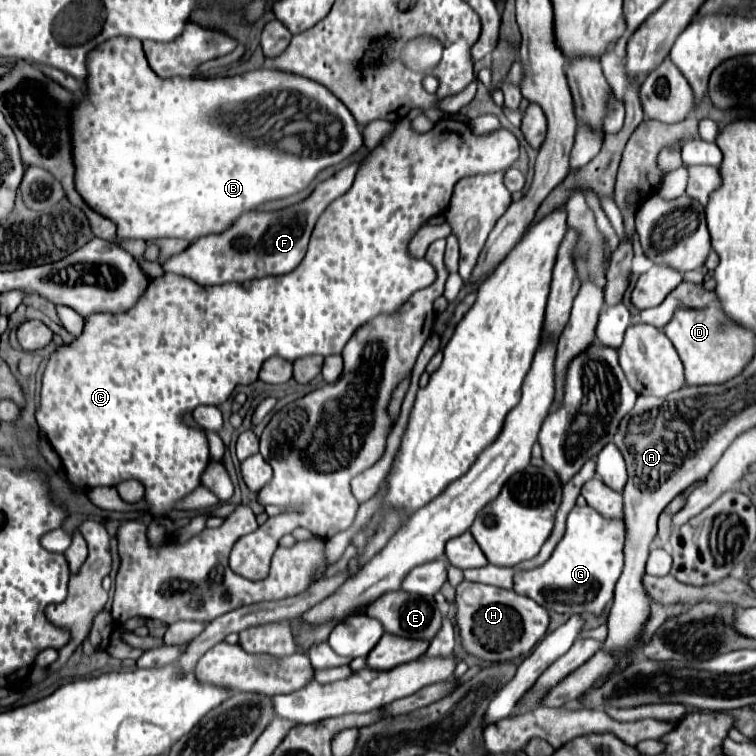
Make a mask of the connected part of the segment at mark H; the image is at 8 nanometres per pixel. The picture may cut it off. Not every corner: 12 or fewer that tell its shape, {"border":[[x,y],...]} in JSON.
{"border":[[462,581],[456,623],[480,663],[528,655],[548,611],[512,589]]}

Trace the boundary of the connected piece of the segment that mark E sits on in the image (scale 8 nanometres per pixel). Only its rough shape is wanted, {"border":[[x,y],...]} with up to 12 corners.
{"border":[[378,597],[366,615],[386,633],[432,641],[442,627],[434,597]]}

